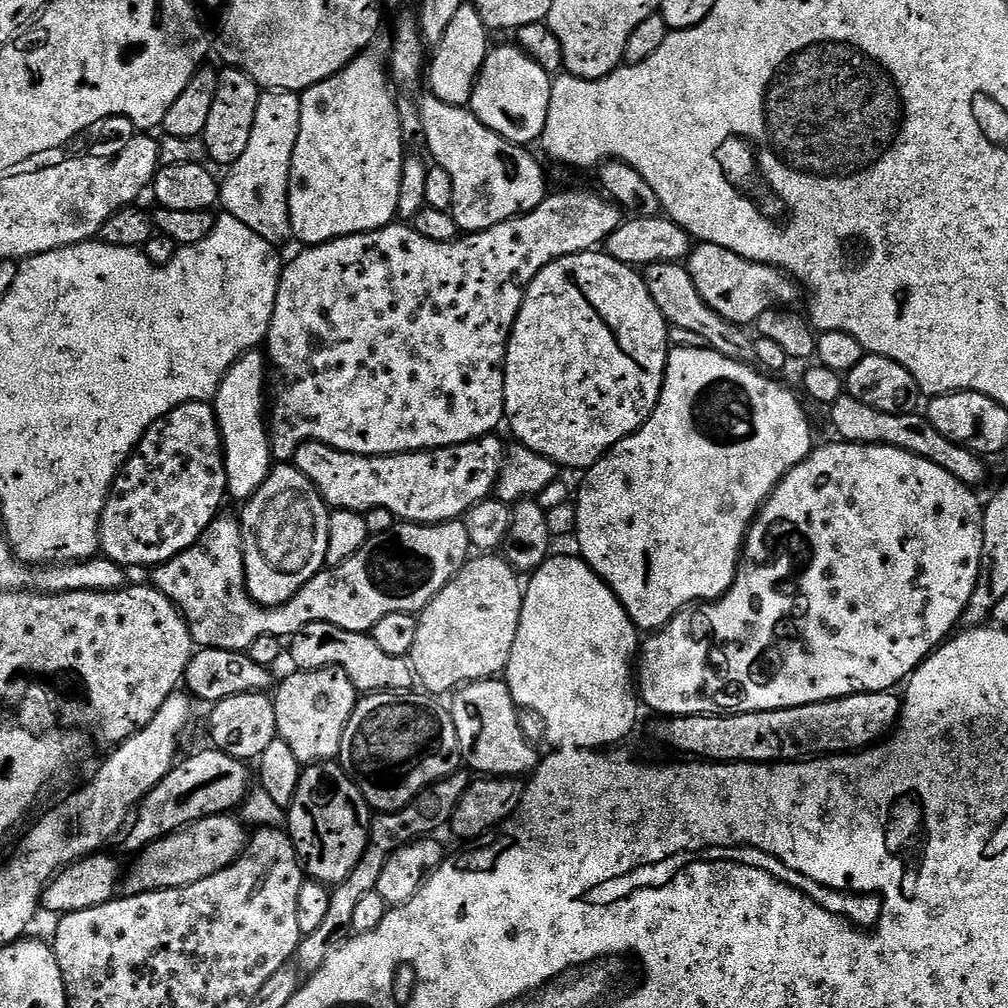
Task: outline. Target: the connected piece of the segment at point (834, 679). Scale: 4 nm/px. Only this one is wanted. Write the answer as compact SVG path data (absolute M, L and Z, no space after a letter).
M835 443L813 447L811 454L788 471L769 494L768 501L760 507L760 513L748 529L744 549L740 551L740 565L728 593L719 600L681 608L669 624L641 643L638 649L638 696L643 707L645 704L653 708L664 718L703 716L717 710L724 714L782 710L863 692L886 692L903 685L925 656L936 651L957 631L970 602L970 594L974 594L974 586L980 577L984 537L982 500L980 504L977 493L958 482L954 474L946 474L942 466L934 466L934 462L918 454L885 444Z

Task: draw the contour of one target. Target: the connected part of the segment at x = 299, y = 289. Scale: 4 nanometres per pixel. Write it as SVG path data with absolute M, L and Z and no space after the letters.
M556 192L544 197L544 201L534 210L525 212L523 216L516 216L513 220L502 222L498 226L490 226L490 230L485 232L470 232L461 235L450 242L434 242L430 238L422 238L422 234L418 234L404 222L393 222L387 224L384 228L379 228L373 232L359 232L353 236L339 236L337 240L331 240L325 244L313 244L305 247L304 252L300 252L292 261L283 265L280 273L280 281L278 282L278 294L274 302L274 314L270 322L270 330L266 341L266 388L270 393L270 415L266 420L268 429L268 442L272 450L273 461L288 462L295 457L296 450L300 444L304 444L307 440L314 442L322 442L331 448L337 448L343 452L353 452L359 456L379 456L381 454L395 454L398 452L422 452L433 448L449 448L455 444L465 444L471 440L478 440L482 436L495 433L499 424L505 423L504 415L504 359L506 358L506 350L508 349L508 335L512 332L514 322L518 318L518 310L524 301L524 290L530 286L530 282L540 273L546 266L550 266L556 260L561 260L567 256L573 256L579 252L591 252L599 249L607 240L610 234L614 234L614 230L618 230L618 226L622 223L622 209L619 204L611 199L605 198L603 195L595 196L592 192Z

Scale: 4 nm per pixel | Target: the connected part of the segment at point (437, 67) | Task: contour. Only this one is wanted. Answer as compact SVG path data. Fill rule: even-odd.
M465 2L458 14L454 14L454 22L450 22L450 30L446 37L446 48L456 56L436 56L433 60L431 57L430 67L426 72L426 84L432 87L429 88L431 95L459 108L471 105L472 91L490 51L488 36L490 30L482 22L478 10L473 8L471 3Z

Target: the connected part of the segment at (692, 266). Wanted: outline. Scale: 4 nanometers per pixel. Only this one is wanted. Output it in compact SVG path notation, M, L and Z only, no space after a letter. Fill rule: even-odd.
M697 243L688 254L686 267L702 302L706 302L714 314L722 314L722 318L741 326L755 325L760 314L772 309L794 305L801 292L787 272L754 262L747 255L726 250L726 246Z

